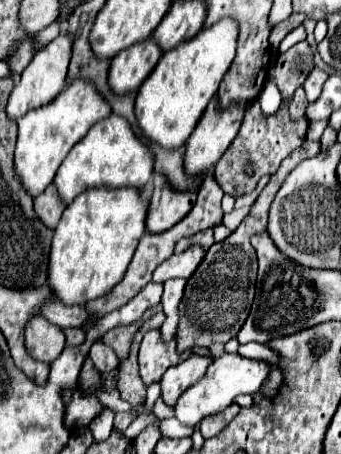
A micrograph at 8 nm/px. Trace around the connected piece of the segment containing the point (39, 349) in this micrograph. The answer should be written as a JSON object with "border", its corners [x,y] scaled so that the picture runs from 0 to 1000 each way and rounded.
{"border":[[[97,696],[73,714],[73,767],[103,793],[150,802],[185,775],[185,758],[191,758],[185,727],[138,709],[126,696]]]}

